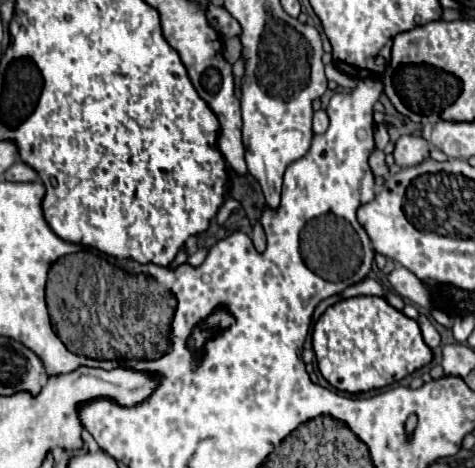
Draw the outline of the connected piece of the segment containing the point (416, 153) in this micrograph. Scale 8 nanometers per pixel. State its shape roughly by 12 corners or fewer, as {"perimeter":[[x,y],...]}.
{"perimeter":[[401,136],[393,158],[401,168],[415,166],[429,156],[425,138]]}

